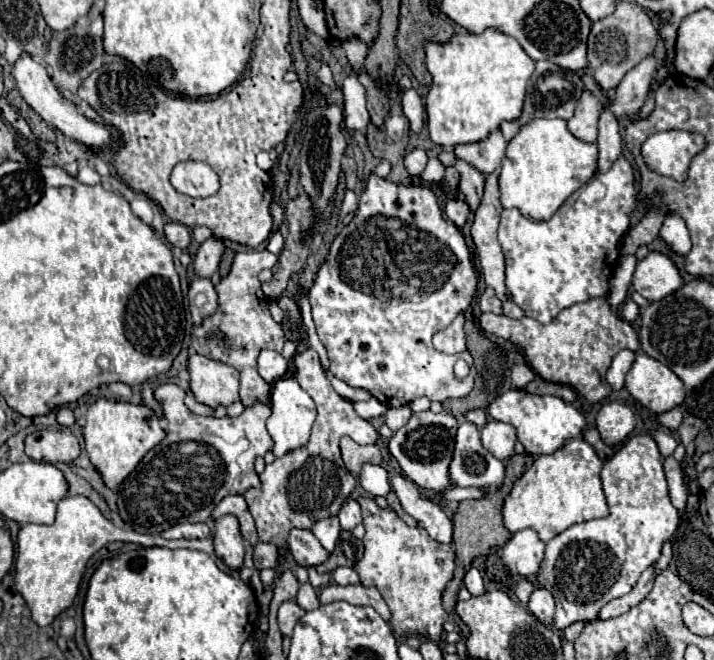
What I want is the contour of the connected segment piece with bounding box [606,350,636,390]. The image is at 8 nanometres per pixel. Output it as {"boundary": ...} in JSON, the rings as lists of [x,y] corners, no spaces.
{"boundary":[[[622,350],[614,356],[608,372],[606,372],[606,380],[612,386],[612,390],[620,390],[624,386],[624,376],[628,372],[628,368],[632,366],[636,354],[632,350]]]}

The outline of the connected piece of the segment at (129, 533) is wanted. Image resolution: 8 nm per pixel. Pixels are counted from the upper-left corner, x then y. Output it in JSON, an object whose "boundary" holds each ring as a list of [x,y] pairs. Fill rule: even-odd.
{"boundary":[[[66,496],[58,502],[54,524],[24,524],[16,540],[16,590],[24,596],[32,620],[38,626],[48,626],[62,610],[66,610],[78,594],[84,566],[92,554],[96,554],[108,542],[131,542],[144,547],[168,546],[168,548],[194,548],[214,558],[212,536],[204,540],[164,540],[161,536],[140,534],[132,529],[114,526],[86,496]]]}

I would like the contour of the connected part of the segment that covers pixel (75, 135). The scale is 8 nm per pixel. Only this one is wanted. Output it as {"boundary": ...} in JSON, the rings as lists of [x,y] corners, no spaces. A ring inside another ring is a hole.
{"boundary":[[[22,54],[22,56],[14,62],[14,66],[12,66],[12,76],[14,76],[14,80],[16,80],[16,86],[18,86],[20,96],[22,96],[48,124],[52,124],[54,128],[58,128],[64,136],[76,140],[78,144],[82,144],[82,146],[86,146],[86,148],[104,148],[104,146],[108,146],[108,144],[114,144],[114,138],[112,138],[110,128],[88,120],[86,116],[82,116],[82,114],[78,112],[78,108],[76,108],[70,100],[62,98],[62,96],[58,94],[58,90],[54,88],[52,80],[50,80],[50,76],[48,76],[48,72],[46,72],[46,68],[44,68],[44,64],[36,62],[30,54]]]}

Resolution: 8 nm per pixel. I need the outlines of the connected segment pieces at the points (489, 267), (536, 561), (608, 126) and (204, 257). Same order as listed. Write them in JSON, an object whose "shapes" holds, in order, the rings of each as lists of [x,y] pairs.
{"shapes":[[[[486,176],[484,198],[476,210],[476,218],[472,224],[472,240],[480,256],[482,276],[488,288],[496,292],[496,296],[506,296],[504,284],[504,254],[500,242],[496,238],[498,220],[500,220],[502,204],[500,204],[500,190],[498,190],[498,176]]],[[[520,530],[502,546],[502,564],[512,576],[532,576],[544,558],[544,542],[534,530]]],[[[604,110],[598,126],[598,170],[604,172],[622,154],[622,138],[616,118]]],[[[208,238],[196,252],[192,268],[198,278],[212,278],[212,274],[218,270],[220,256],[224,252],[224,244],[216,238]]]]}

